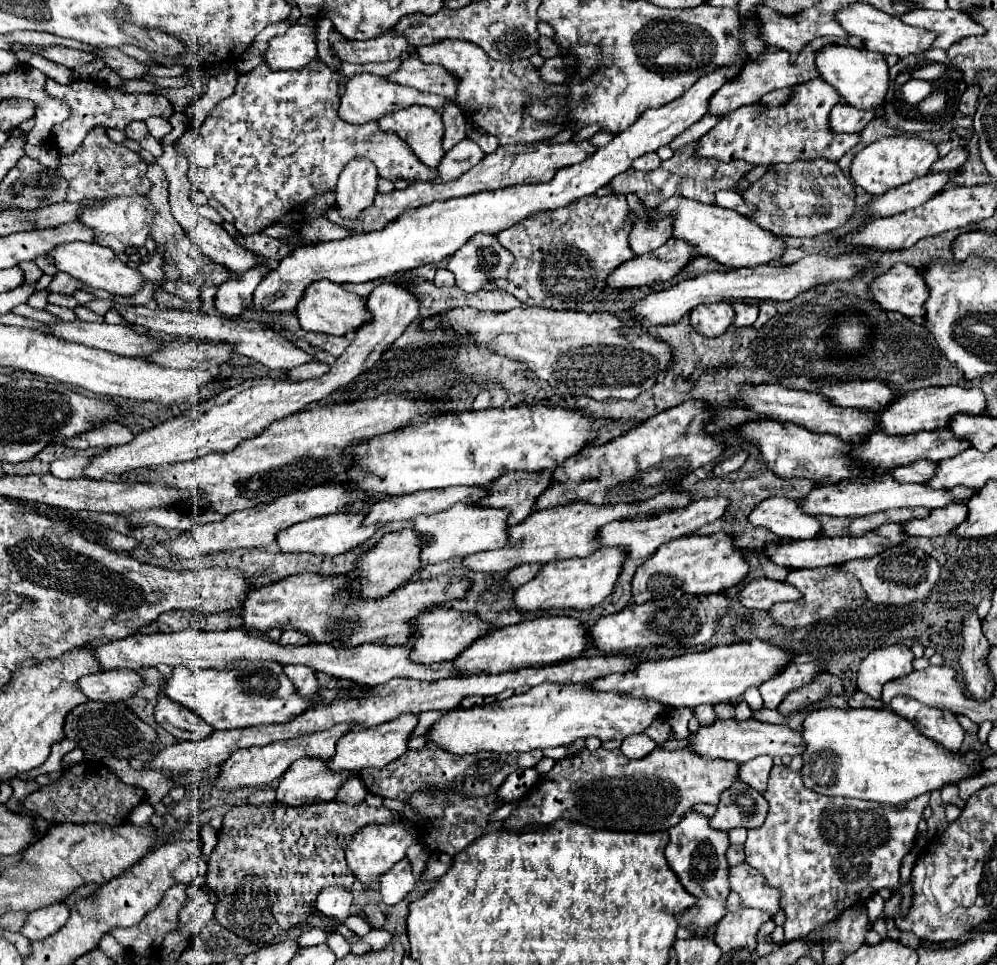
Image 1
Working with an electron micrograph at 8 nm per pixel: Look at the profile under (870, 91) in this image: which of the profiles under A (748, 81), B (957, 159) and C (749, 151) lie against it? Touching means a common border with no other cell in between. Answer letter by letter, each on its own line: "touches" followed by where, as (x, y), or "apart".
A: touches (832, 44)
B: apart
C: touches (832, 87)

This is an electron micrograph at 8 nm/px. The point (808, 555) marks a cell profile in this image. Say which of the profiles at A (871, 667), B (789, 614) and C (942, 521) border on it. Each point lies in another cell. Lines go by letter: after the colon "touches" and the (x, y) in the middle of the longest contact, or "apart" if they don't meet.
A: apart
B: touches (816, 567)
C: touches (906, 532)

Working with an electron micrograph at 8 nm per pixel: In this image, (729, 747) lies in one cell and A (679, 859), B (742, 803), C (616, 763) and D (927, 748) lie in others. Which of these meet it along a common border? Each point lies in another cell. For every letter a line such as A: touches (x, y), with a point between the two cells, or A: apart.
A: apart
B: apart
C: touches (711, 757)
D: touches (804, 741)

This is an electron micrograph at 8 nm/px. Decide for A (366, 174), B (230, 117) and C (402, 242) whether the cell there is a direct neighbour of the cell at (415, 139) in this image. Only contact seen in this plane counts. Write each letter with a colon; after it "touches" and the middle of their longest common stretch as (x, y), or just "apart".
A: apart
B: touches (406, 145)
C: apart

